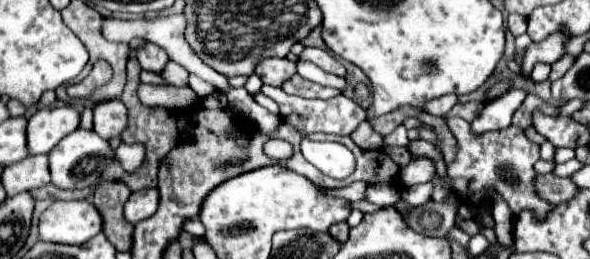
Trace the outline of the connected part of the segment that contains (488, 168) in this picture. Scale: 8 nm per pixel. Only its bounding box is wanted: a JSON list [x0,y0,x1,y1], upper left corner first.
[446,118,554,216]

